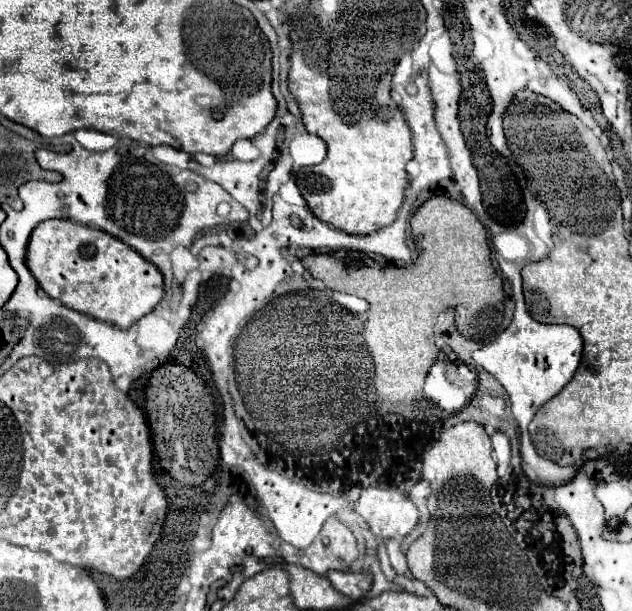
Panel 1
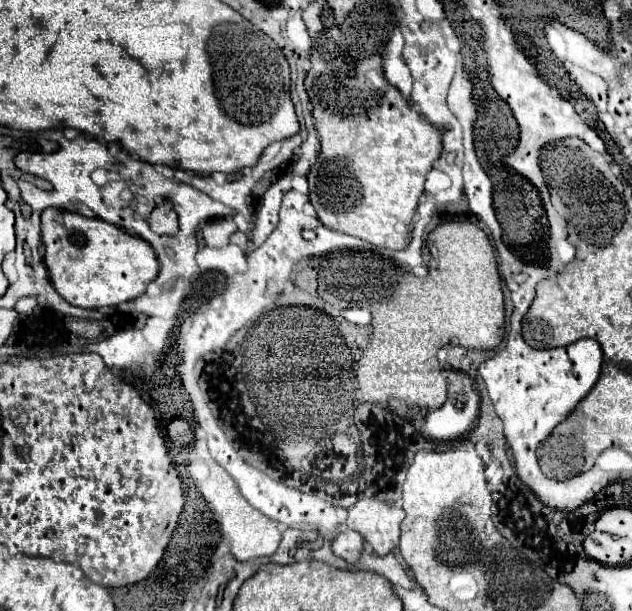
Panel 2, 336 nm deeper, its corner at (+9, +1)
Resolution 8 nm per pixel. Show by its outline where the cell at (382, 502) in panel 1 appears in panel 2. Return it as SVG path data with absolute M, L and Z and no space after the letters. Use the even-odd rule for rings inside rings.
M359 500L347 518L347 526L357 530L375 550L375 554L385 556L393 552L399 544L401 522L405 512L391 502L383 500Z

